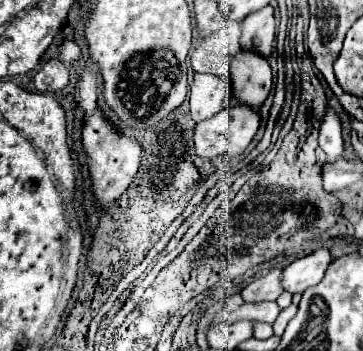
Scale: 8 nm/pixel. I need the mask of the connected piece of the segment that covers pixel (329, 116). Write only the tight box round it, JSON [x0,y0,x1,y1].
[318,108,344,162]

